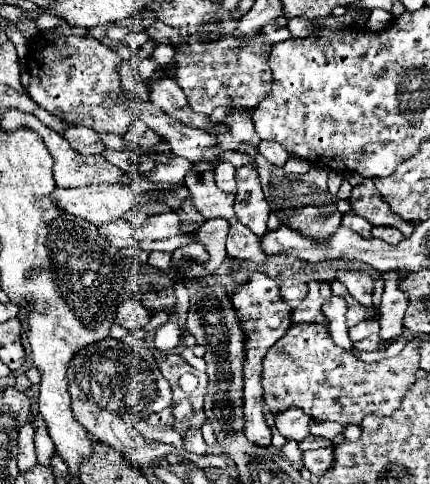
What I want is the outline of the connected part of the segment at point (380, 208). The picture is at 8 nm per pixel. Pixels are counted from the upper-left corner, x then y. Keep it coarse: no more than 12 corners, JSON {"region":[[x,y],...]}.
{"region":[[371,180],[355,186],[353,212],[373,226],[393,226],[405,238],[413,226],[393,214]]}

